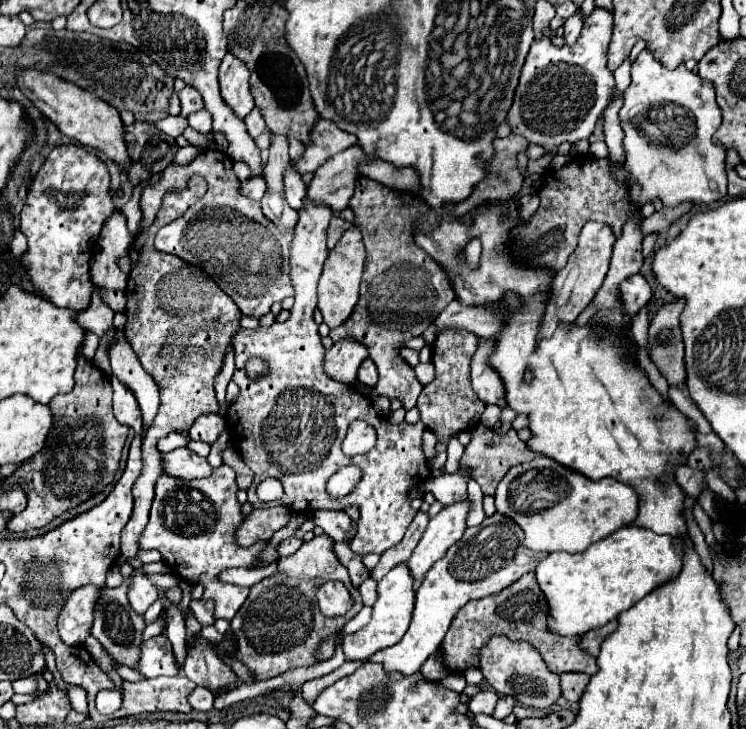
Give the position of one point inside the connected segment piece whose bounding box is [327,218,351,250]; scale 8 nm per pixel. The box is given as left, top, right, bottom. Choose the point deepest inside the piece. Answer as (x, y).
(337, 226)

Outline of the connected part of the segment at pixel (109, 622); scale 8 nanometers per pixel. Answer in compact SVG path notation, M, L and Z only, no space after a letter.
M127 582L121 584L119 588L109 588L109 586L101 586L101 594L95 602L95 610L93 610L93 624L91 624L91 636L95 636L101 646L105 648L105 652L117 660L123 662L127 666L135 666L135 654L139 654L139 646L141 646L141 632L145 628L145 620L139 618L139 614L135 614L135 610L131 610L131 604L127 600Z

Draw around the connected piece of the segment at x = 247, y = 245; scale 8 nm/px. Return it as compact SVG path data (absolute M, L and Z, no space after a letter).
M203 150L187 166L171 162L161 172L159 182L145 186L141 194L143 222L139 226L139 232L153 224L163 194L167 190L177 190L185 186L191 174L201 174L207 180L209 188L205 194L205 202L195 202L181 218L177 218L169 226L163 226L155 236L155 248L175 254L185 262L203 268L217 282L217 286L233 298L241 314L253 318L267 314L273 302L283 302L287 296L293 296L287 262L293 230L291 234L279 234L279 230L275 230L275 226L271 226L271 222L263 218L261 204L239 194L239 178L233 172L233 160L225 152Z

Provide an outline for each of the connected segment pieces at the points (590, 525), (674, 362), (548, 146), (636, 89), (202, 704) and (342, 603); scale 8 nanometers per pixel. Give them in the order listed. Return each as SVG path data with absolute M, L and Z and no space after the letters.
M535 456L531 462L513 466L501 478L495 492L495 508L521 526L527 548L535 552L583 552L591 542L631 524L637 518L639 500L629 486L613 478L593 482L547 456Z
M671 302L663 306L649 326L649 346L651 358L669 384L683 388L685 370L683 370L683 340L679 330L679 310L683 302Z
M595 8L591 16L587 16L573 46L555 46L551 42L551 28L545 28L543 36L533 40L527 62L521 70L515 102L507 116L513 134L523 134L531 144L541 144L549 152L563 142L577 142L591 136L615 86L613 74L607 68L611 26L613 14Z
M645 48L631 64L631 84L623 92L621 120L623 120L623 132L625 132L627 170L631 172L631 178L635 180L635 184L631 184L635 204L647 204L655 196L659 196L665 206L677 206L683 200L689 200L695 206L701 206L701 204L717 202L723 196L727 196L725 146L719 142L713 142L713 134L721 126L721 110L715 102L715 88L711 82L689 72L685 64L679 64L675 70L665 68L651 54L651 50Z
M197 686L197 688L191 692L191 706L193 706L195 710L201 710L201 712L213 710L213 700L215 700L215 696L213 696L213 692L207 690L207 688Z
M341 582L323 584L317 590L317 602L327 616L341 616L351 608L351 596Z

